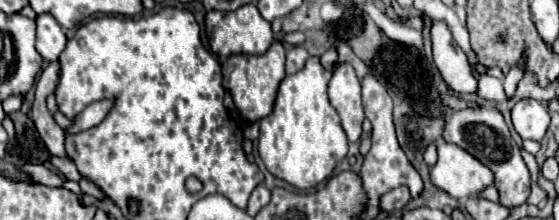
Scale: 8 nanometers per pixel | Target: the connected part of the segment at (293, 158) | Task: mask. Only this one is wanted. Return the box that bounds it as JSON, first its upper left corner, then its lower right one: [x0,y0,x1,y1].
[258,56,348,190]

